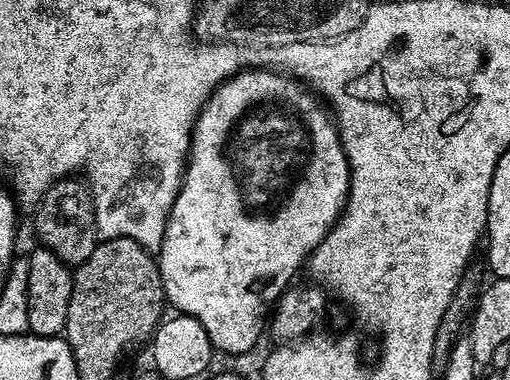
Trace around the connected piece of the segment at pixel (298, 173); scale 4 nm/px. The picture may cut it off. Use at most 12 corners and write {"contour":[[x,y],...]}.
{"contour":[[244,68],[191,131],[163,295],[248,353],[335,226],[328,106]]}

